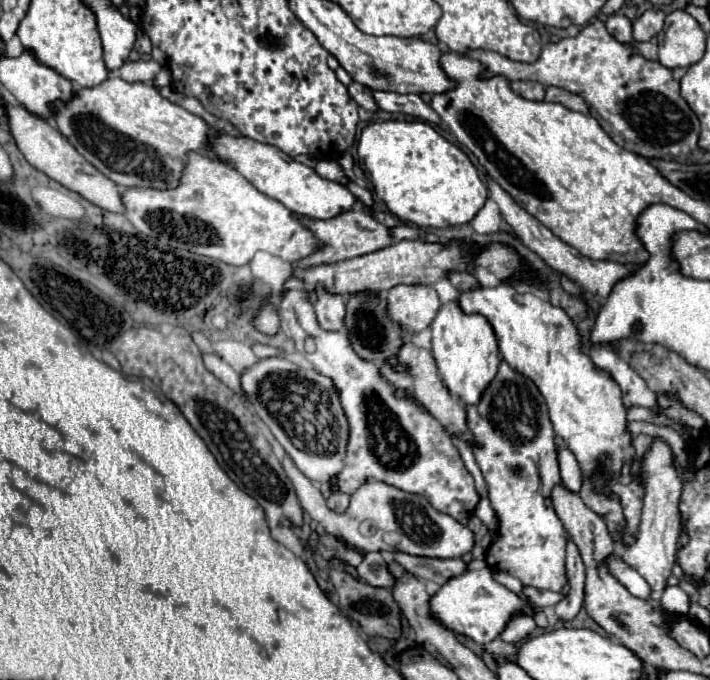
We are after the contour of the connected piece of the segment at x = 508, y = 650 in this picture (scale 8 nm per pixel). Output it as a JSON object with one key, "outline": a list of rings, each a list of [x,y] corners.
{"outline":[[[495,638],[491,644],[485,646],[485,650],[487,650],[489,654],[493,654],[493,656],[509,656],[509,658],[515,658],[517,652],[519,652],[517,646],[507,644],[507,642],[503,642],[501,638]]]}

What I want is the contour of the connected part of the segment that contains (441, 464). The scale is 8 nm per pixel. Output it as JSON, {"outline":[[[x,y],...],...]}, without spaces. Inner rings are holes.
{"outline":[[[291,276],[285,280],[277,312],[287,324],[297,350],[305,352],[315,370],[329,376],[341,390],[339,398],[349,418],[351,436],[345,468],[335,480],[339,490],[353,494],[363,482],[381,480],[403,492],[425,496],[433,508],[455,520],[469,518],[481,497],[475,492],[473,476],[467,472],[447,430],[411,400],[395,398],[389,382],[379,376],[379,368],[361,360],[353,348],[349,348],[345,332],[327,332],[319,326],[301,278]],[[307,340],[313,340],[313,348],[307,346]]]}

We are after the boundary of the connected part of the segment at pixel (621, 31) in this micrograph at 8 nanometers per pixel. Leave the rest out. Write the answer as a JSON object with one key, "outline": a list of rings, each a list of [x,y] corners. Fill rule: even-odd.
{"outline":[[[613,14],[607,18],[607,30],[613,38],[617,38],[619,42],[633,42],[633,36],[631,36],[631,20],[627,16],[621,16],[621,14]]]}

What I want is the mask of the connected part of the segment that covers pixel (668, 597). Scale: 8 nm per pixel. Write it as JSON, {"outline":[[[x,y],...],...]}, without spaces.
{"outline":[[[667,586],[661,596],[661,606],[671,616],[687,616],[689,614],[689,596],[679,586]]]}

